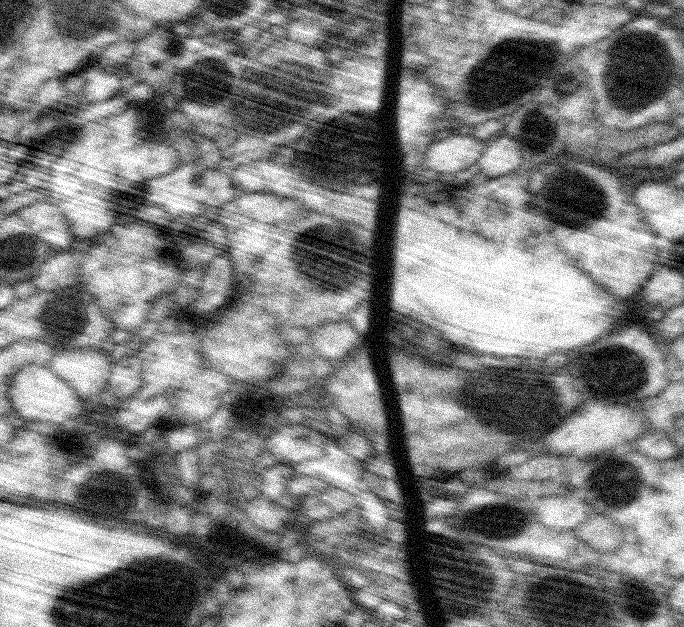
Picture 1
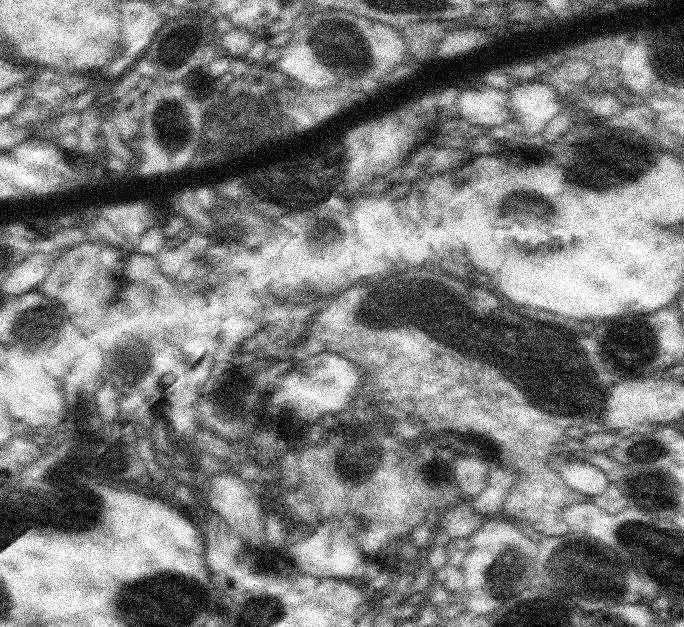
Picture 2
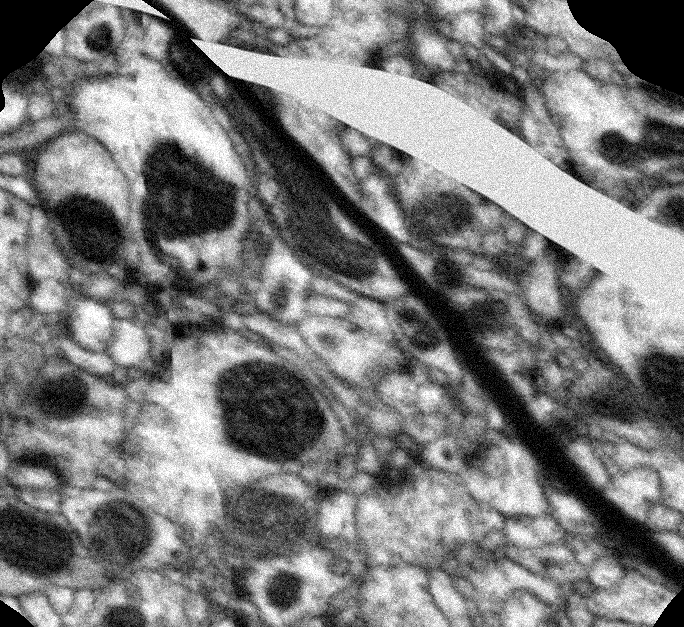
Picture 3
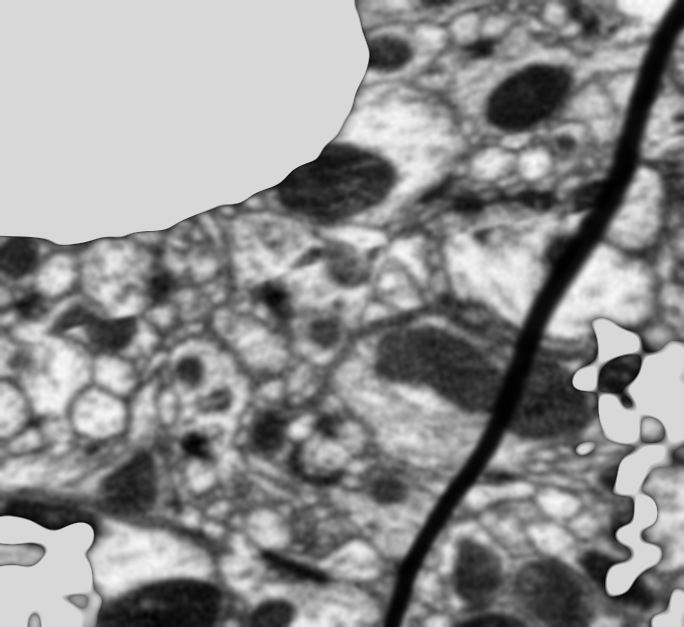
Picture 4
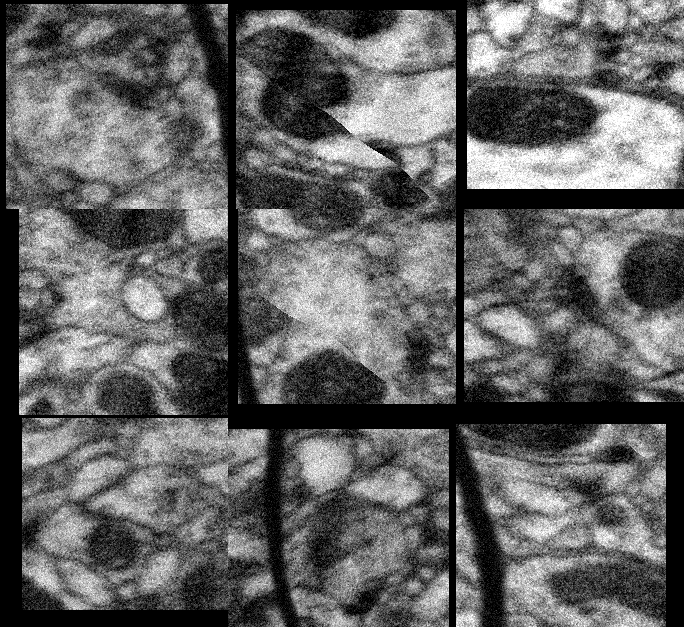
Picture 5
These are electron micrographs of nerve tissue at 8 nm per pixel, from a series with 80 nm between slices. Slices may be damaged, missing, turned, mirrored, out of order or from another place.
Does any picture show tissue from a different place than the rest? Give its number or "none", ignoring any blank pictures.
none

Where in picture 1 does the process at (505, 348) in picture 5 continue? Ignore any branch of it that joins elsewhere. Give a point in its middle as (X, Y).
(452, 154)

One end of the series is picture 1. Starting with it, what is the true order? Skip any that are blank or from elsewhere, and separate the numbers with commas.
1, 4, 2, 3, 5

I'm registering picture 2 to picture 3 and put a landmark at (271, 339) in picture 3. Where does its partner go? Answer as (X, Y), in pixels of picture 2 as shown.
(364, 191)

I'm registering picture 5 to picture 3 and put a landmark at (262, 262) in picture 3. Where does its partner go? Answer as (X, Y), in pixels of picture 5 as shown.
(641, 524)

